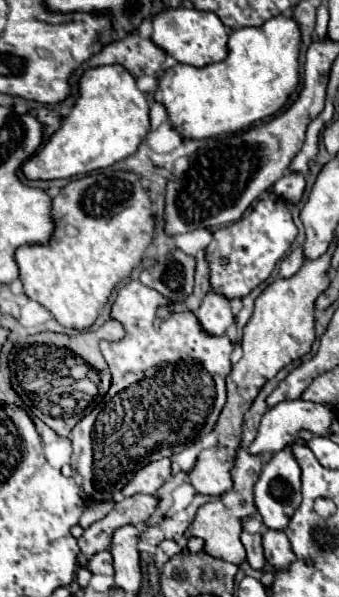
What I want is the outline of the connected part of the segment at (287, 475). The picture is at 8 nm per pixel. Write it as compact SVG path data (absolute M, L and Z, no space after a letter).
M287 447L277 455L273 455L263 465L259 481L255 483L255 507L263 517L267 529L283 531L299 505L301 505L301 469L297 461L291 457L291 447Z

